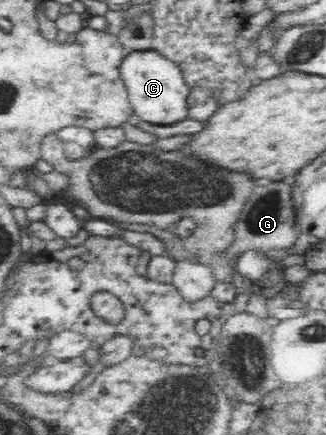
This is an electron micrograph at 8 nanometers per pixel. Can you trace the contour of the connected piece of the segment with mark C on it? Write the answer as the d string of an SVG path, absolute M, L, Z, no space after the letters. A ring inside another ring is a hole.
M155 50L127 53L123 65L121 79L127 86L136 120L157 126L173 126L189 119L187 100L191 87L186 84L179 65Z

